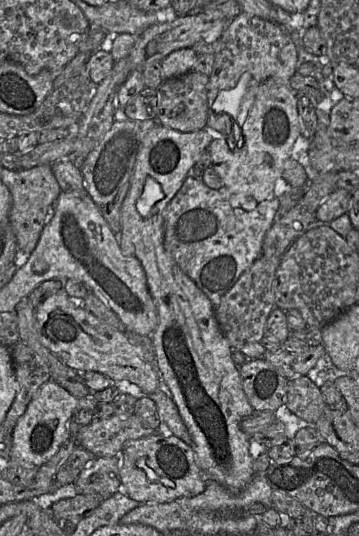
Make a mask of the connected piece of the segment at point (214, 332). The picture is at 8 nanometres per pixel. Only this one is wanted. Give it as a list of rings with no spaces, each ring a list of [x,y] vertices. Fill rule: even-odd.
[[[160,123],[142,133],[130,187],[121,206],[122,228],[119,243],[123,253],[136,257],[146,273],[148,288],[158,312],[157,327],[152,333],[156,367],[189,431],[197,463],[206,479],[213,480],[232,492],[238,492],[244,489],[255,475],[251,439],[242,431],[240,424],[245,417],[256,411],[244,393],[239,367],[233,360],[233,348],[220,329],[212,302],[181,270],[164,246],[166,207],[185,179],[190,176],[190,171],[202,152],[209,147],[212,138],[211,130],[208,128],[194,132],[180,132]]]

